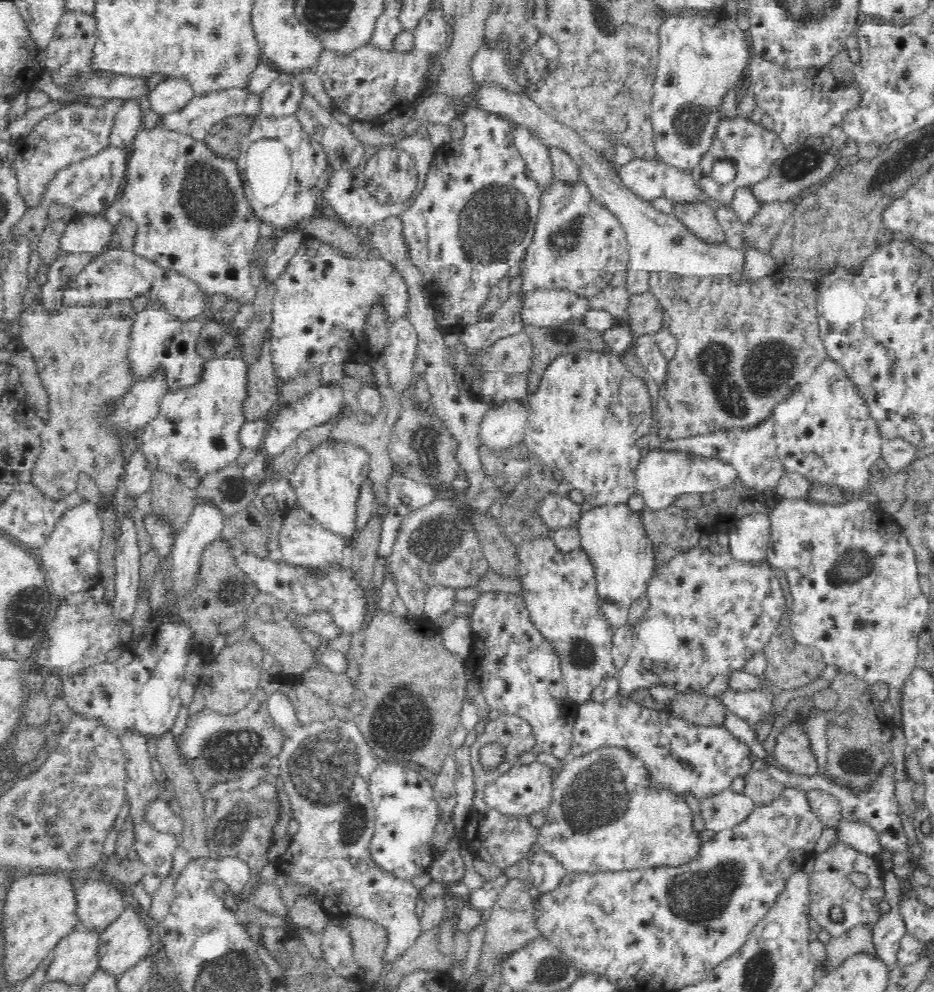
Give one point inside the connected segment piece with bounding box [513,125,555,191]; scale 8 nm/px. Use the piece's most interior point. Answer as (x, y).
(536, 155)

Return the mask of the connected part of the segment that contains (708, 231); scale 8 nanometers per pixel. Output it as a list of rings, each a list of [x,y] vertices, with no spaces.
[[[678,203],[673,213],[690,232],[706,244],[725,244],[725,227],[718,223],[714,208],[706,203]]]

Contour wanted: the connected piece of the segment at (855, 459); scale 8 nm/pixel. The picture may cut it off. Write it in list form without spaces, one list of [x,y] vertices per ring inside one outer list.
[[[826,358],[815,367],[814,374],[806,382],[795,386],[794,394],[774,407],[770,418],[760,426],[750,430],[714,431],[714,434],[664,440],[658,449],[664,453],[686,453],[690,457],[714,458],[725,462],[734,467],[746,488],[752,488],[759,494],[771,494],[778,478],[786,470],[803,474],[811,483],[837,484],[844,490],[856,491],[868,486],[870,469],[881,456],[883,440],[878,423],[871,415],[862,392],[858,391],[858,386],[850,380],[842,366],[834,359]]]

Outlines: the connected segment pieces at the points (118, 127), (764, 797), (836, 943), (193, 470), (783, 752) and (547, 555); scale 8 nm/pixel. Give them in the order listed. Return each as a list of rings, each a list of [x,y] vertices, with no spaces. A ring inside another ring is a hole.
[[[125,100],[114,118],[114,125],[109,137],[113,147],[130,148],[141,129],[143,112],[136,100]]]
[[[750,770],[744,776],[746,786],[743,790],[744,795],[752,799],[752,802],[758,806],[770,804],[786,788],[780,784],[767,771]]]
[[[860,922],[850,930],[841,932],[838,937],[830,937],[825,944],[825,951],[827,960],[817,964],[819,974],[836,968],[843,960],[858,952],[869,952],[872,958],[880,958],[874,947],[873,929],[869,922]],[[821,966],[825,966],[825,970],[821,970]]]
[[[232,349],[222,358],[213,358],[204,363],[197,385],[169,392],[162,397],[158,416],[138,432],[138,450],[142,451],[146,459],[146,468],[152,472],[174,474],[182,485],[196,490],[202,477],[228,464],[235,464],[242,451],[238,443],[238,430],[245,423],[242,404],[247,396],[247,367],[246,362],[242,361],[240,350]]]
[[[800,724],[787,726],[776,738],[774,760],[798,774],[817,774],[819,766]]]
[[[551,538],[524,541],[517,547],[519,580],[534,627],[553,643],[561,659],[566,692],[573,704],[589,700],[590,692],[600,682],[616,677],[613,665],[612,636],[615,629],[606,621],[598,607],[594,567],[582,548],[560,553]]]

